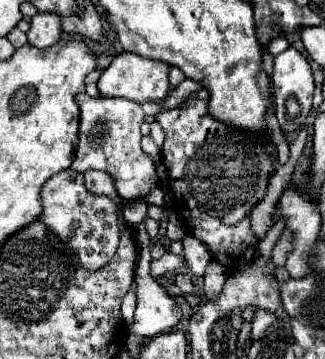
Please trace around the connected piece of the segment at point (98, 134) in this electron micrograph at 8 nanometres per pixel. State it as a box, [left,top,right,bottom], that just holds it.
[71,92,159,202]

